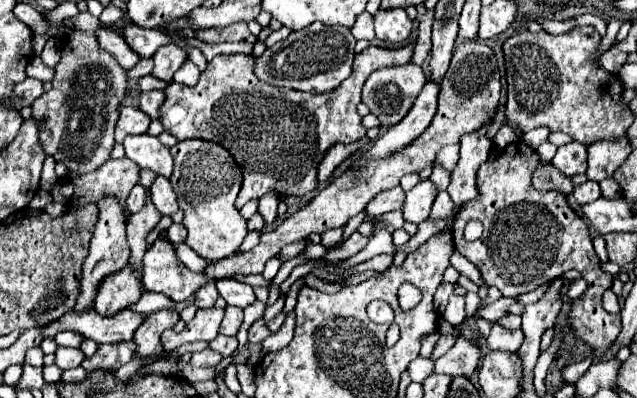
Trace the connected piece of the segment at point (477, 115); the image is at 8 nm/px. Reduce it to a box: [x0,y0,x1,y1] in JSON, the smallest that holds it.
[204,41,500,279]

